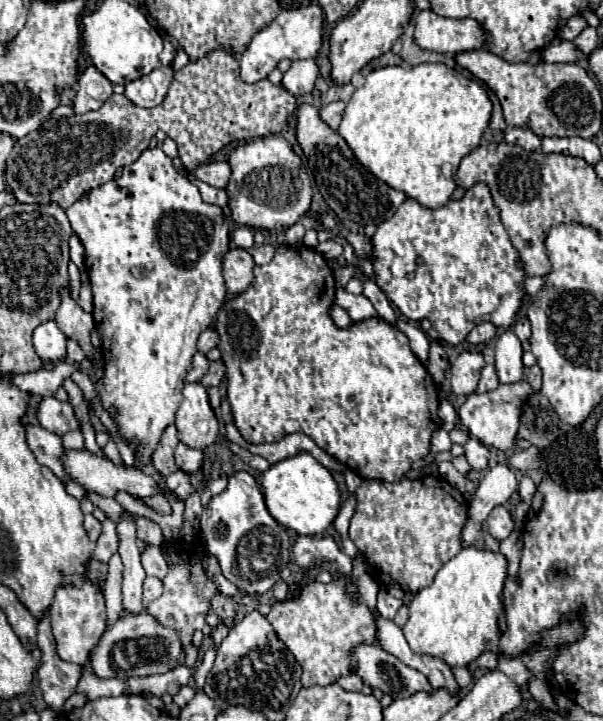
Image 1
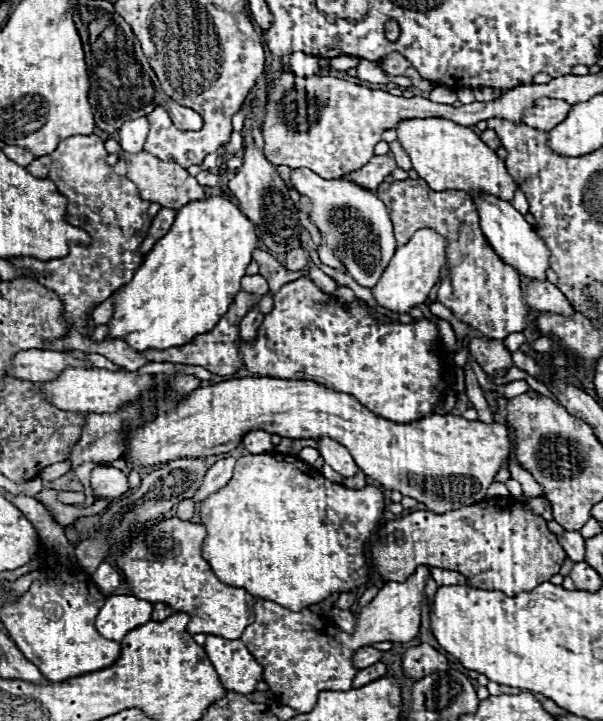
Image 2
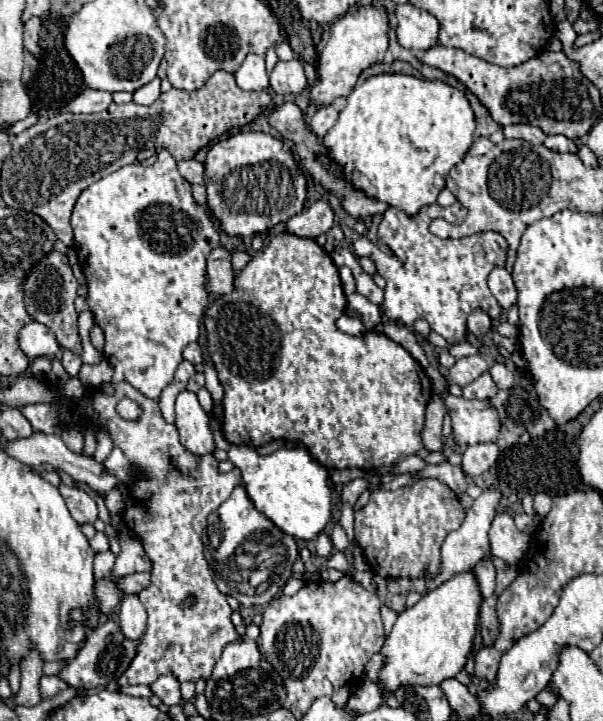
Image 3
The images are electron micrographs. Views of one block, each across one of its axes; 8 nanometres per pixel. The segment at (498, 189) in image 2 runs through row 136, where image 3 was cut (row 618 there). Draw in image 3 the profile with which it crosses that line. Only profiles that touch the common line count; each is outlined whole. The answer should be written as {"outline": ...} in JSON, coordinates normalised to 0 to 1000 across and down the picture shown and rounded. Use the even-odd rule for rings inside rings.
{"outline":[[[783,791],[753,796],[726,816],[700,824],[683,843],[660,854],[650,879],[630,902],[640,910],[627,943],[630,957],[653,960],[653,954],[673,949],[730,949],[740,938],[756,938],[783,904],[796,840],[796,810]]]}

